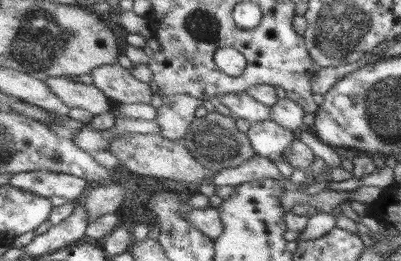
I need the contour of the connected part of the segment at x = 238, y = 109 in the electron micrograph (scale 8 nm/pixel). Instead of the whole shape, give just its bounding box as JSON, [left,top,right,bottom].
[216,92,273,123]

